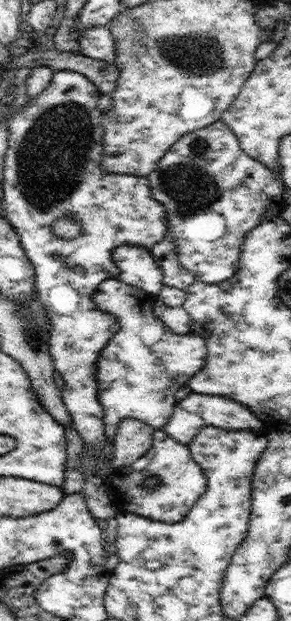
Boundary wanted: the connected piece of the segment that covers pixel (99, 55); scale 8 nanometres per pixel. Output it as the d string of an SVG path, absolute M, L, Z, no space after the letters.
M94 25L86 29L86 33L80 37L80 54L90 57L90 59L100 59L100 61L110 61L114 63L116 59L116 40L108 26Z

